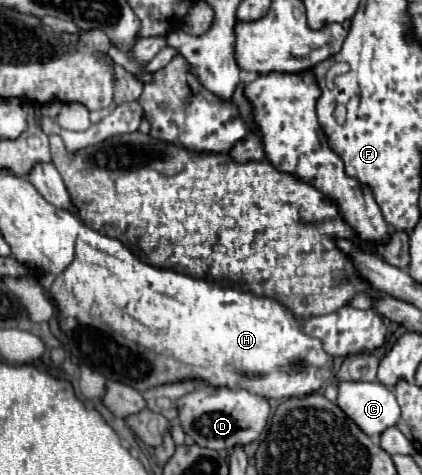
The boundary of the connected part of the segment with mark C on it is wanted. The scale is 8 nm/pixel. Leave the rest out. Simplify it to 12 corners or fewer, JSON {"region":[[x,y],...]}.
{"region":[[339,381],[337,405],[369,437],[401,415],[379,381]]}

